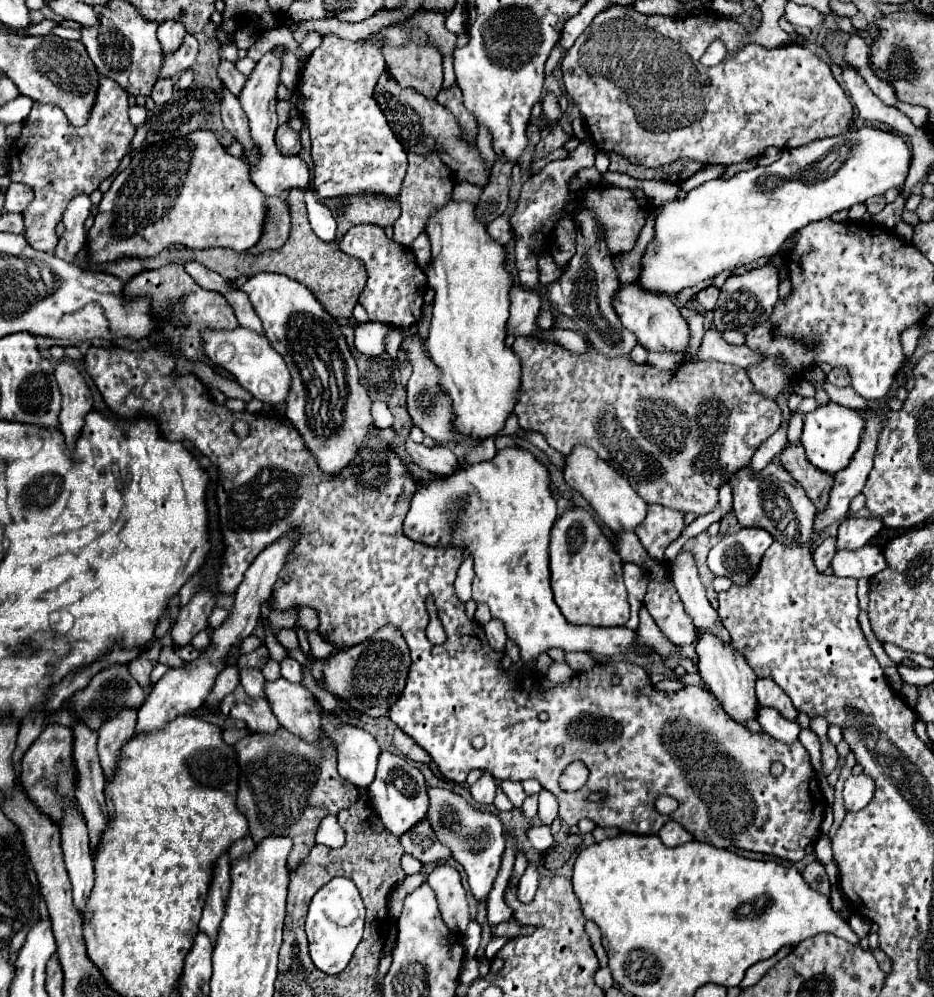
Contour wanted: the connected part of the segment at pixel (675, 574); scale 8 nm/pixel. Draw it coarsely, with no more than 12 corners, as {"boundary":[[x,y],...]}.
{"boundary":[[678,553],[672,581],[700,633],[730,641],[706,599],[690,553]]}

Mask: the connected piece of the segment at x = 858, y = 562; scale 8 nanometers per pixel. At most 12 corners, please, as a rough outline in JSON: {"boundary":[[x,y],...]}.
{"boundary":[[882,549],[836,551],[838,577],[874,577],[886,569]]}

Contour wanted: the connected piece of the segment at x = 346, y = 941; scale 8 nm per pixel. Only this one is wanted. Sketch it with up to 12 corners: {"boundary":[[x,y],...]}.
{"boundary":[[338,877],[312,897],[306,935],[328,975],[348,965],[363,937],[364,903]]}

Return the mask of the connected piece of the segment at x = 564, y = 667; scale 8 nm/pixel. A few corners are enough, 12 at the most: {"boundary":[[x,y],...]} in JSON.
{"boundary":[[554,663],[548,671],[552,683],[566,683],[570,673],[568,663]]}

